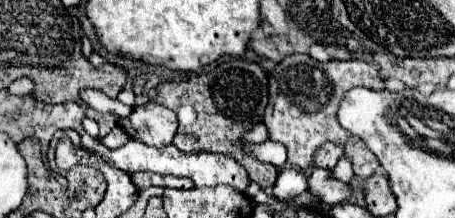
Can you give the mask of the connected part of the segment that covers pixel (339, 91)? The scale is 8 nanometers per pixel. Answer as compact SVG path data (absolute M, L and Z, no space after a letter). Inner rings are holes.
M295 54L275 66L275 70L269 74L269 104L265 108L263 120L269 128L269 138L281 142L287 148L287 164L291 168L303 172L313 168L315 148L323 146L325 142L341 142L345 144L345 156L353 160L353 170L359 178L367 178L377 172L381 164L375 160L375 154L363 144L363 140L359 140L359 136L351 136L351 132L343 130L343 126L335 122L335 112L343 96L355 86L385 90L379 70L359 60L315 62L311 56Z

